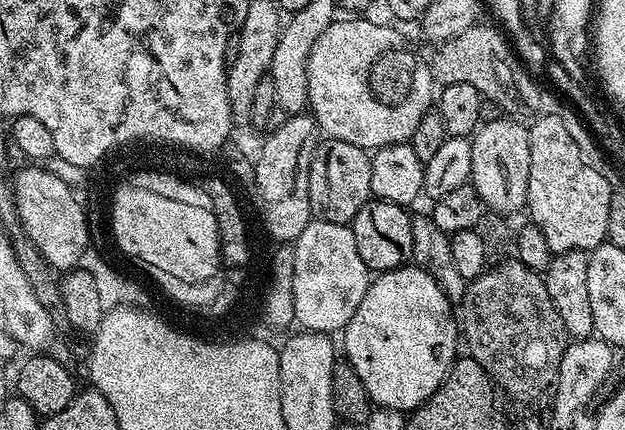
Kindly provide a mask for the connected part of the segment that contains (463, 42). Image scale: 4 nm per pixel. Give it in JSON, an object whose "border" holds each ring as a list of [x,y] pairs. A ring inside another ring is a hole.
{"border":[[[475,24],[461,35],[442,42],[436,48],[439,50],[429,57],[432,78],[440,86],[449,83],[470,83],[473,87],[477,87],[482,97],[495,100],[499,106],[512,114],[536,114],[541,105],[541,89],[535,82],[538,80],[520,61],[511,47],[511,42],[507,40],[507,34],[494,24],[491,25]]]}

